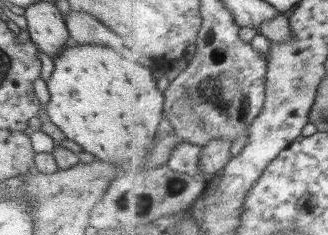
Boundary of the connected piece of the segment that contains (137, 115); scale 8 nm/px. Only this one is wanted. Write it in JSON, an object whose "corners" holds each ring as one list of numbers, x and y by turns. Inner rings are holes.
{"corners":[[67,43,59,52,53,55,53,70,46,80,49,99,45,113,50,122,64,134,68,140,78,144,82,152,90,152,98,160,122,164,138,164,148,157,148,152,154,148,154,138,158,132,158,124,162,122,164,112,164,94,158,90,156,78,152,70,142,66,138,60,124,60,108,46,82,46]]}

